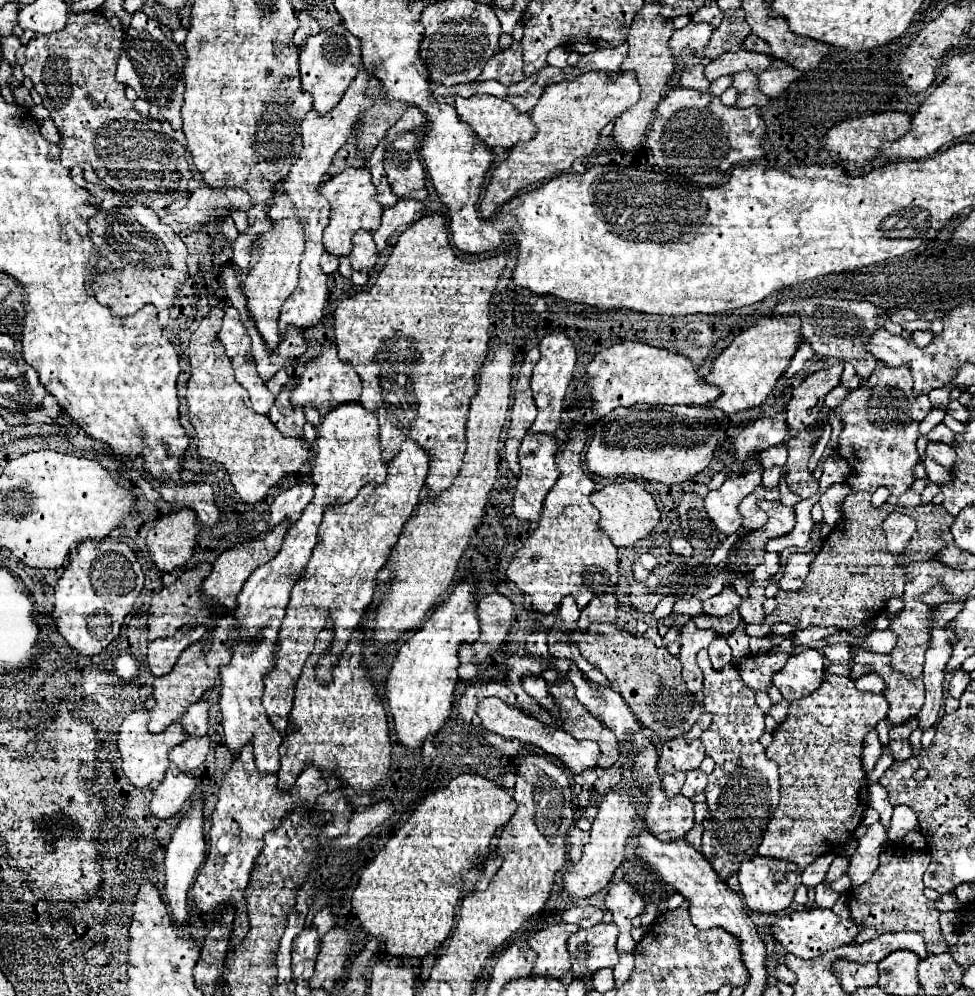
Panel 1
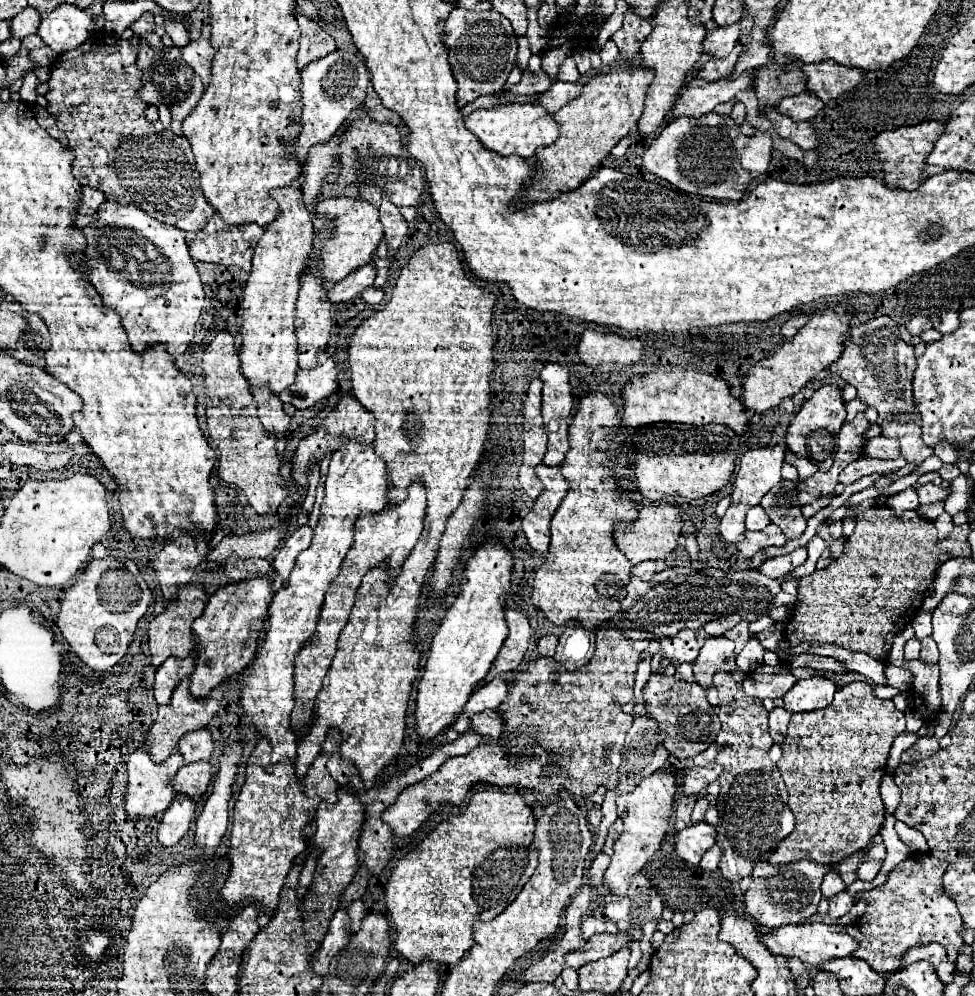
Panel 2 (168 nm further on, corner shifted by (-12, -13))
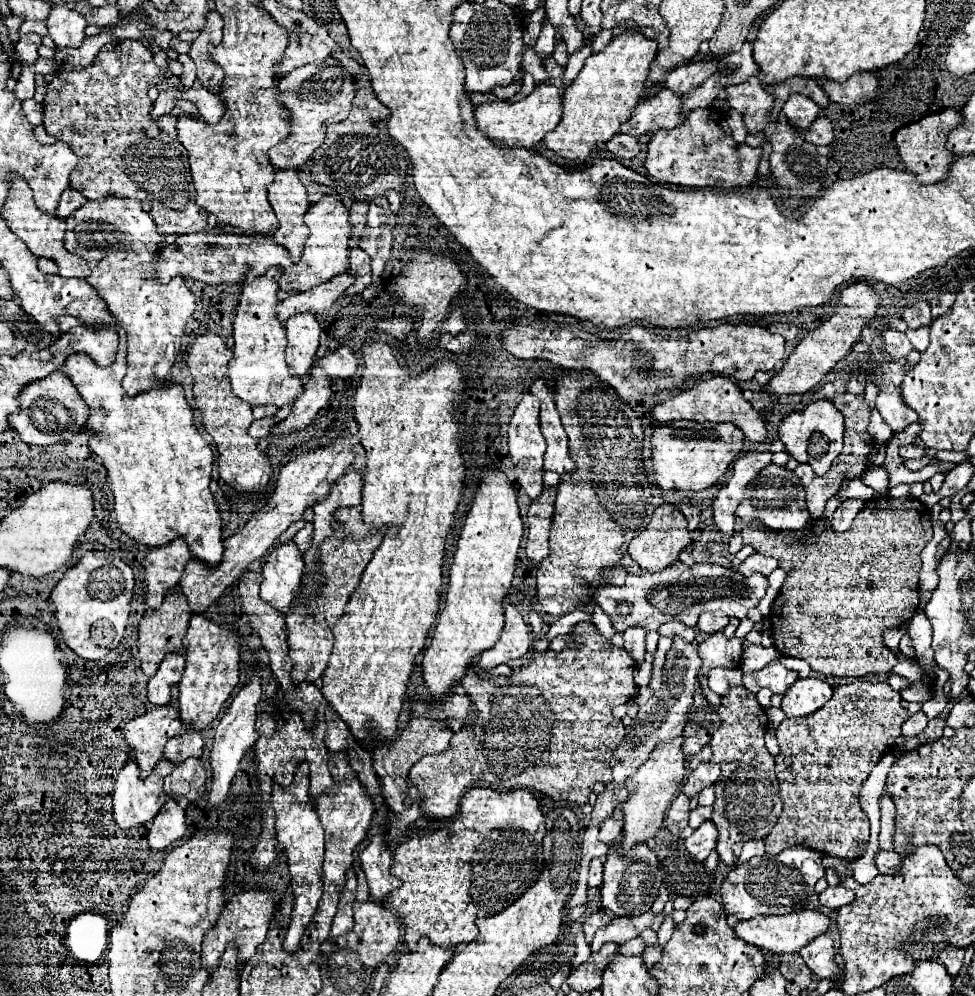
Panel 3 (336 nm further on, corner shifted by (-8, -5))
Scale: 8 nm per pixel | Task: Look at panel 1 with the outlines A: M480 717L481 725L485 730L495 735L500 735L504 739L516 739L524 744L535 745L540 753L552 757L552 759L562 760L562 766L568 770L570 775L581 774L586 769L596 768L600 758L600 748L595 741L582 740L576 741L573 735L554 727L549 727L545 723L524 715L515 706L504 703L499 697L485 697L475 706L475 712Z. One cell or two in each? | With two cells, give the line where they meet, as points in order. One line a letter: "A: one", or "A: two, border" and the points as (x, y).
A: one

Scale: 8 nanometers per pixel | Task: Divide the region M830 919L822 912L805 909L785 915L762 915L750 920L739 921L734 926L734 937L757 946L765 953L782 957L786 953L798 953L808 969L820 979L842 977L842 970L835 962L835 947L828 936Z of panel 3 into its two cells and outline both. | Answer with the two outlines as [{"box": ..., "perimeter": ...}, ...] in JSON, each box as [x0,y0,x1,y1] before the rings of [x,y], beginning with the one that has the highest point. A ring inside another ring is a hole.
[{"box":[734,909,830,957],"perimeter":[[[805,909],[785,915],[762,915],[750,920],[739,921],[734,926],[734,937],[748,942],[751,946],[757,946],[765,953],[782,957],[786,953],[797,953],[800,948],[811,943],[817,936],[826,935],[830,927],[830,919],[822,912]]]},{"box":[797,936,842,979],"perimeter":[[[817,936],[811,943],[797,952],[804,960],[808,969],[820,979],[842,977],[842,970],[835,962],[835,947],[831,937]]]}]

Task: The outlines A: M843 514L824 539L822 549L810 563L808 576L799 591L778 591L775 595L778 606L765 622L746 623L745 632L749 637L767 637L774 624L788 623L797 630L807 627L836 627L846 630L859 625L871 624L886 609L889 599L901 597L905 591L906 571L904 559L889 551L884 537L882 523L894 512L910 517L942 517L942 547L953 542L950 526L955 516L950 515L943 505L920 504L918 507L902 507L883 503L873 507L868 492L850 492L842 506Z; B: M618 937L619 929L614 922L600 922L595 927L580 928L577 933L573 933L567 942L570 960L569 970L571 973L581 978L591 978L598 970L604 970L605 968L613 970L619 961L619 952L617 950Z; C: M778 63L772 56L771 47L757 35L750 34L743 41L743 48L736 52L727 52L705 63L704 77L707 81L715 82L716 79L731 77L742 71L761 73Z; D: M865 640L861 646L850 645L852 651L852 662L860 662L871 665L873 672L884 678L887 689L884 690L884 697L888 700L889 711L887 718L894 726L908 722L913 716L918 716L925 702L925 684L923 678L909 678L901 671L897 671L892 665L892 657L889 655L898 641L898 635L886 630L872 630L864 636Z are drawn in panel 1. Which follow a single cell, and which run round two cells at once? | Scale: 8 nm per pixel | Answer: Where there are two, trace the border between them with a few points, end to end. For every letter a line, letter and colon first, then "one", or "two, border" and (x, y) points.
A: one
B: one
C: two, border (743, 48), (757, 52), (771, 56)
D: two, border (861, 646), (862, 649), (888, 654)

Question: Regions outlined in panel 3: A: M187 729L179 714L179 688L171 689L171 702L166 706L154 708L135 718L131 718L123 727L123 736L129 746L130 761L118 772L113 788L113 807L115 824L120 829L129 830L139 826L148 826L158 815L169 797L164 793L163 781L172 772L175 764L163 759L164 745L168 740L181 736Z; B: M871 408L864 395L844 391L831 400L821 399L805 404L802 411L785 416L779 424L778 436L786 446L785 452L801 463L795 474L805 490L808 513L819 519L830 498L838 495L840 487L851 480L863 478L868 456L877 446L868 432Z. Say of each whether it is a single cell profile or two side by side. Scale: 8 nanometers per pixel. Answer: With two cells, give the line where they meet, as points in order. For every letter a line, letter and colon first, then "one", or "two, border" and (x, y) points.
A: two, border (163, 759), (144, 778), (138, 776), (139, 770), (137, 765), (130, 760)
B: two, border (832, 401), (843, 417), (841, 452), (822, 475), (817, 475), (807, 464), (800, 464)

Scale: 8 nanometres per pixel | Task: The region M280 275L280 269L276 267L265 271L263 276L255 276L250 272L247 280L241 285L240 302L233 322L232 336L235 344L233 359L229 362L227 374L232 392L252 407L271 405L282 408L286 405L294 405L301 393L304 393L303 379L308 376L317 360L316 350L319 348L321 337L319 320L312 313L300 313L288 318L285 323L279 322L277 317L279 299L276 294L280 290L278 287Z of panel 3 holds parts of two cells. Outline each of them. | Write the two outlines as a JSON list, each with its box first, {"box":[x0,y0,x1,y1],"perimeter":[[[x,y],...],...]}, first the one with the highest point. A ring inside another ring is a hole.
[{"box":[227,267,304,408],"perimeter":[[[276,267],[265,271],[263,276],[255,276],[250,272],[247,280],[241,285],[240,302],[233,322],[232,336],[235,344],[227,374],[232,392],[252,407],[271,405],[282,408],[294,405],[301,393],[304,393],[303,379],[291,376],[285,360],[285,323],[280,323],[277,317],[279,299],[276,294],[280,290],[280,275],[280,269]]]},{"box":[285,313,321,379],"perimeter":[[[300,313],[285,322],[287,347],[286,364],[291,376],[304,379],[316,364],[316,350],[320,344],[321,327],[312,313]]]}]

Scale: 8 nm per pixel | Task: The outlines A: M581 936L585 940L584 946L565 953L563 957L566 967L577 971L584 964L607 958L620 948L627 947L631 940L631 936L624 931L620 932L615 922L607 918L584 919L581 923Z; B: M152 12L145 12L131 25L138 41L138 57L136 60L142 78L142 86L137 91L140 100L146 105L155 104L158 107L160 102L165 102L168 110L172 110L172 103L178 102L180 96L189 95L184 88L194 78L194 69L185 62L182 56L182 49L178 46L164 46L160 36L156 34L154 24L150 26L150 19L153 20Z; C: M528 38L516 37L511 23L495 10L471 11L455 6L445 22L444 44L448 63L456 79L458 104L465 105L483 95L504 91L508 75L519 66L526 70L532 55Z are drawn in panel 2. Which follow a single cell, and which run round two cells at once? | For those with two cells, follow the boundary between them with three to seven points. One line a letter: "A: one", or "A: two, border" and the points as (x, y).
A: two, border (619, 931), (615, 933), (594, 933), (585, 941)
B: one
C: two, border (517, 37), (516, 51), (517, 65)

